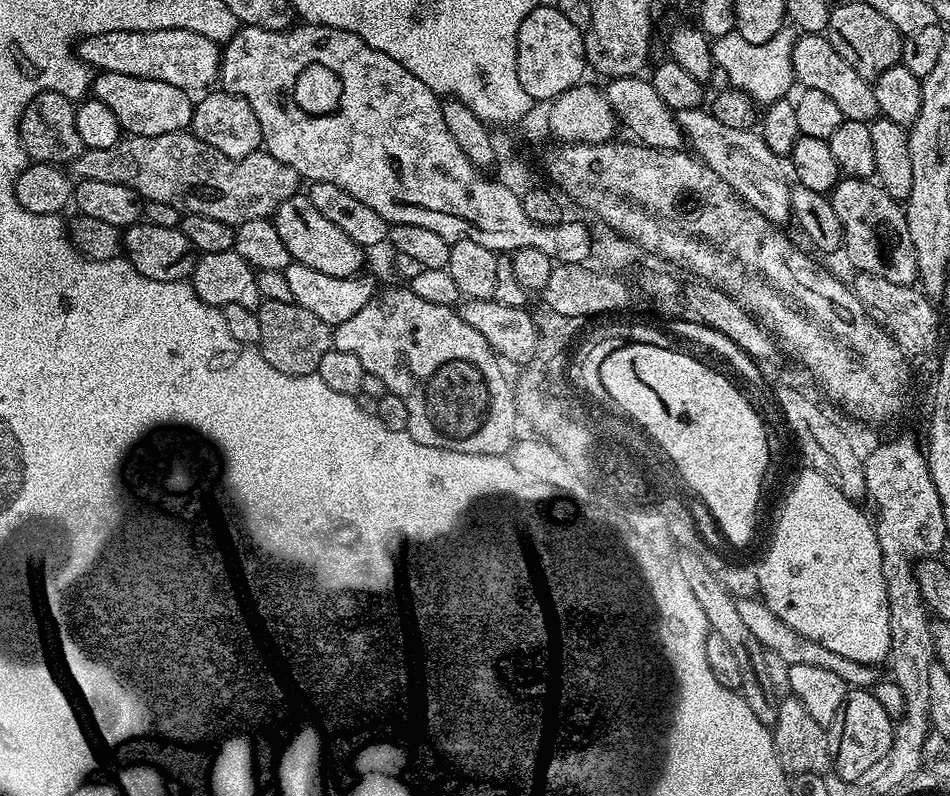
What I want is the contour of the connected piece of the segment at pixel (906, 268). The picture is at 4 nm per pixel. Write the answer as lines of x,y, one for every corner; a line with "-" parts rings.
841,178
832,187
830,199
844,231
842,253
856,272
874,274
874,278
886,278
886,282
898,282
898,286
917,283
918,262
914,258
914,242
910,242
910,229
906,227
901,201
890,198
872,178

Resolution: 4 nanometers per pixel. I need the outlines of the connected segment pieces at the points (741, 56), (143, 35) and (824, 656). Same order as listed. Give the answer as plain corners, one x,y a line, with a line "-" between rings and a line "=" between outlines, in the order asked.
785,26
767,42
747,42
737,32
717,36
712,40
712,61
726,70
731,87
746,93
756,103
767,106
776,100
785,99
794,88
796,75
792,65
792,51
796,45
797,33
=
109,28
106,34
85,36
78,45
78,55
93,70
170,82
170,86
178,86
186,93
196,94
211,89
217,83
222,48
217,41
194,34
194,30
=
742,598
737,601
738,613
741,615
749,631
757,638
763,649
778,654
787,664
794,666
819,666
826,670
838,674
842,682
848,684
849,689
866,688
875,689
876,683
882,679
882,672
877,665
866,662
854,662
854,658
845,658
842,654
837,654
835,650
830,650
822,646
822,642
814,642
814,638
806,638
794,630
794,626
786,626
782,618
776,614
764,602
758,598

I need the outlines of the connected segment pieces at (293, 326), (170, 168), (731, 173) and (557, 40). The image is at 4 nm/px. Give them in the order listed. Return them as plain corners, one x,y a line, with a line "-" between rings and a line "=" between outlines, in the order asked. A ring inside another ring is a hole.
263,301
256,309
262,338
258,351
274,370
287,376
311,376
318,370
318,362
332,348
333,325
322,322
312,311
290,302
=
188,130
157,136
128,136
107,150
85,148
82,154
78,154
78,158
72,160
70,172
77,181
118,182
122,186
130,186
130,190
137,192
145,202
166,202
185,213
206,214
206,218
218,218
218,222
233,226
251,220
269,219
276,208
286,202
286,198
297,195
302,188
302,177
293,168
286,166
286,162
278,162
278,158
271,156
267,150
257,150
246,158
232,160
214,150
214,146
206,146
206,142
=
703,107
676,113
676,121
683,139
689,144
687,147
703,164
710,166
710,170
714,170
714,174
718,174
718,178
722,178
722,182
731,186
750,207
758,210
758,214
762,214
771,224
777,226
787,225
792,220
790,194
794,184
790,179
789,169
785,161
776,156
770,146
766,146
759,131
751,128
734,130
731,126
718,122
718,118
714,118
711,111
=
551,3
533,6
525,12
516,39
518,82
534,102
551,102
585,79
584,32
573,26

